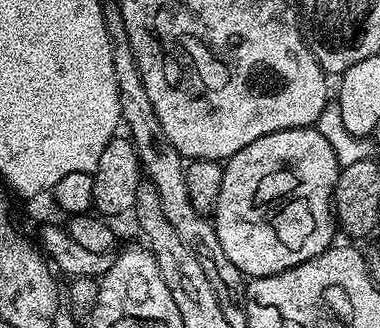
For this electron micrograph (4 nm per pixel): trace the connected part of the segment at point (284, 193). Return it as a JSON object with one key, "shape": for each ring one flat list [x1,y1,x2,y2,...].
{"shape":[[290,128,280,132,270,132,261,138,257,138,257,142,249,142,249,146,237,150,237,154,233,154,223,164,221,190,214,193,213,196,213,200,215,200,213,223,217,238,221,242,221,250,225,250,229,262,233,262,233,266,237,266,237,270,241,270,244,277,272,276,273,274,281,274,293,266,301,266,301,262,309,262,321,255,326,248,332,247,334,240,331,239,337,236,337,221,333,215,333,197,335,195,335,183,339,177,341,167,339,159,333,154,333,146,329,146,326,142,295,144,295,136,296,133]]}

